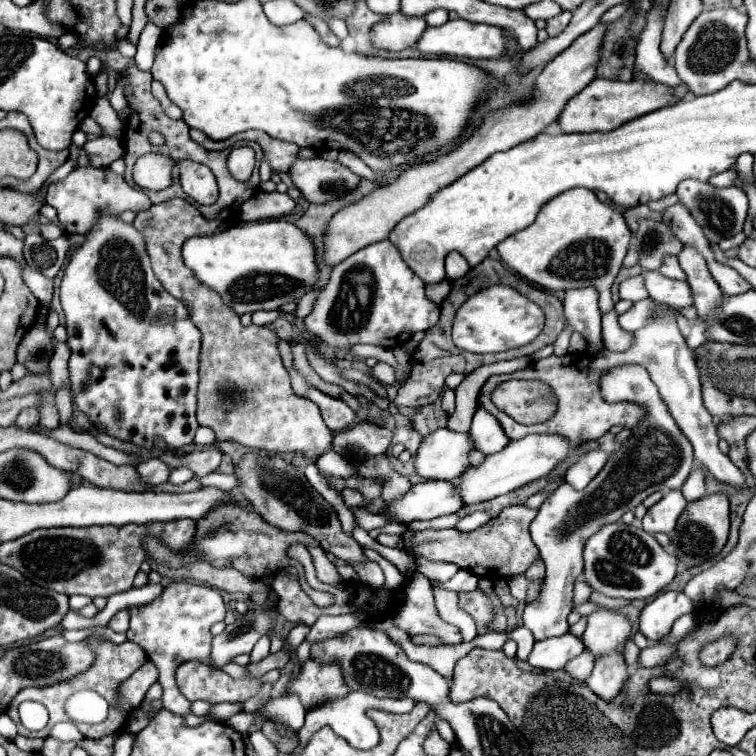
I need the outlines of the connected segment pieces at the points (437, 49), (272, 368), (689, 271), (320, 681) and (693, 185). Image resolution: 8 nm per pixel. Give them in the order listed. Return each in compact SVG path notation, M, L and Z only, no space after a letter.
M463 19L447 21L439 27L427 27L419 41L415 43L415 49L419 53L429 55L441 55L441 57L467 57L467 59L497 59L505 51L505 41L501 37L499 27L483 25L483 23L471 23Z
M169 199L153 205L149 211L137 213L133 225L145 235L157 279L175 299L187 305L191 321L203 335L199 359L201 379L197 389L199 425L213 429L217 441L237 441L257 451L291 451L311 461L329 451L333 447L333 431L325 427L319 407L295 395L291 389L289 373L277 349L279 337L267 327L243 327L239 315L235 315L215 291L199 285L181 259L181 245L185 239L193 235L211 235L227 227L227 223L223 219L205 219L199 209L185 199Z
M683 245L683 251L677 255L681 269L687 275L687 283L693 291L695 309L703 319L715 319L715 313L721 307L723 291L715 283L713 275L707 269L703 255L693 245Z
M313 657L303 663L301 671L287 685L287 695L297 695L307 711L341 699L347 693L349 687L343 681L341 665L335 661L321 663Z
M687 179L679 185L677 197L691 211L691 215L695 215L695 221L699 221L701 227L707 227L709 241L721 241L723 237L733 237L743 229L743 223L747 217L747 195L739 187L715 189L709 183Z

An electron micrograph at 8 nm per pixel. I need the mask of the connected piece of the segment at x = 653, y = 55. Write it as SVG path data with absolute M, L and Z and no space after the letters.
M653 7L647 19L647 27L637 43L637 61L635 67L645 75L651 75L653 81L677 87L681 83L675 67L667 63L667 59L659 51L661 43L661 29L663 29L663 9Z

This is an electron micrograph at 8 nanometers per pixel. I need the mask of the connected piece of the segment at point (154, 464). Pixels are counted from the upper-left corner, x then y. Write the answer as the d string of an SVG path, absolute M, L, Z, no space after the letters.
M149 459L149 461L143 461L141 465L137 465L137 471L139 471L139 475L143 475L143 479L147 479L147 483L159 485L169 479L171 467L167 463L163 463L161 459Z

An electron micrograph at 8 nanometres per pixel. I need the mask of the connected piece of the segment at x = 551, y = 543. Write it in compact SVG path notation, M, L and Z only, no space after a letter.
M619 365L603 373L599 381L601 395L607 403L637 403L645 409L645 417L631 429L631 437L611 453L599 475L583 489L577 491L569 483L561 483L553 495L539 507L531 523L531 537L537 545L547 575L535 603L525 605L523 625L533 633L535 641L559 637L567 633L567 615L573 607L573 583L583 571L583 547L587 539L605 523L619 521L629 509L635 509L645 497L655 491L681 489L683 481L693 469L691 443L679 431L667 405L663 403L655 383L649 379L647 369L641 365Z

